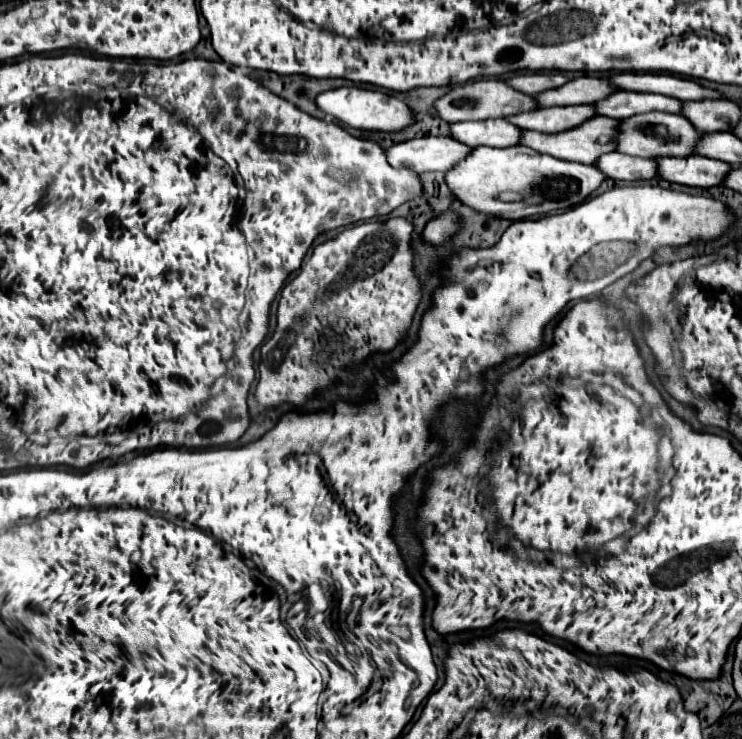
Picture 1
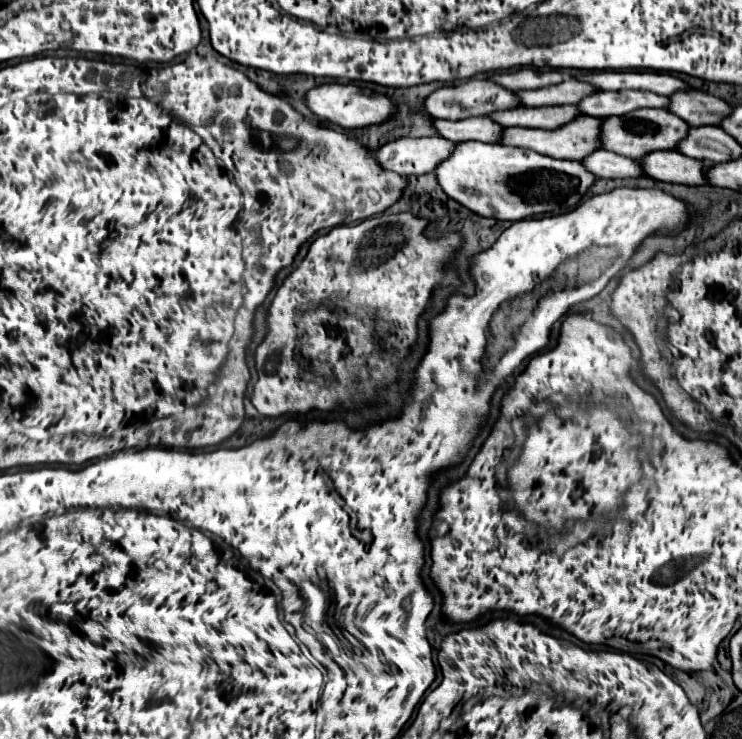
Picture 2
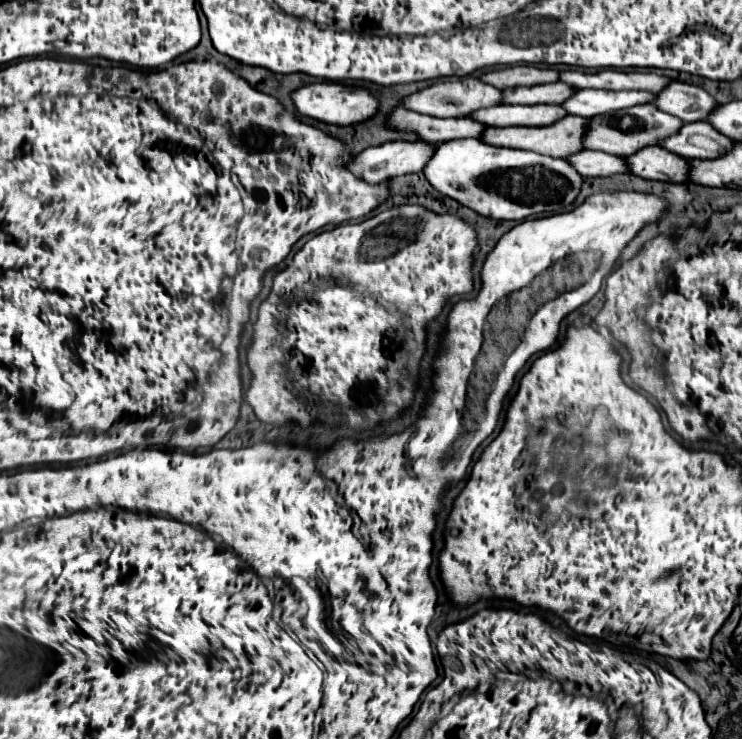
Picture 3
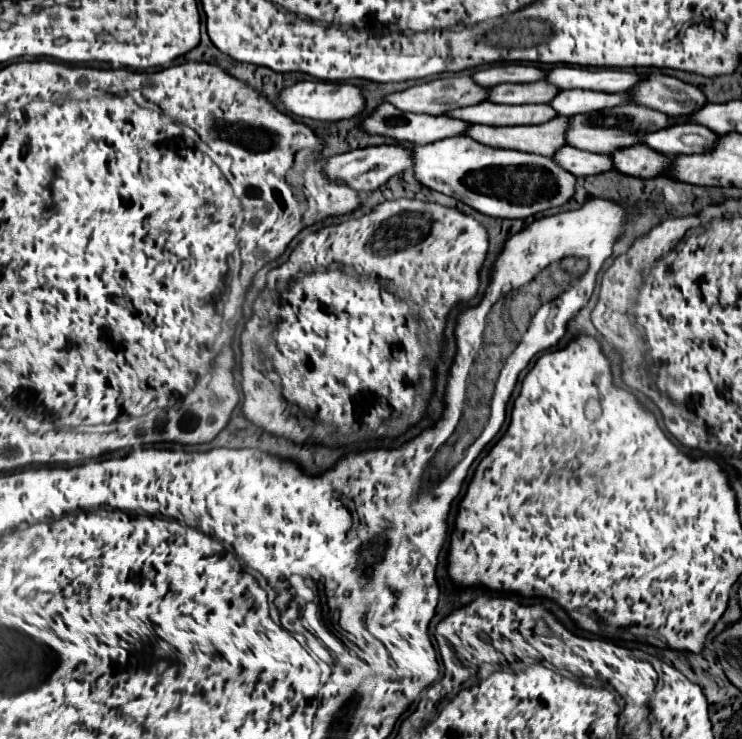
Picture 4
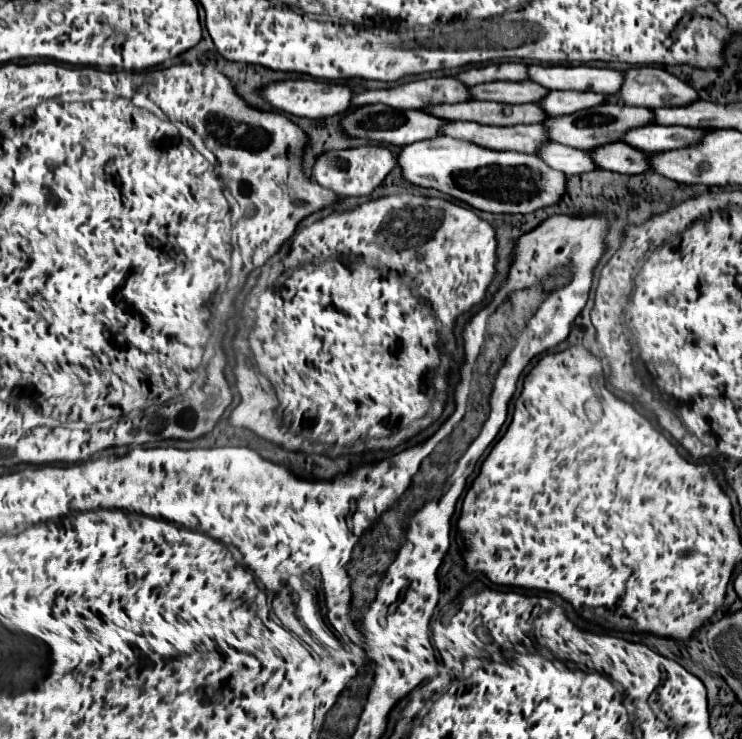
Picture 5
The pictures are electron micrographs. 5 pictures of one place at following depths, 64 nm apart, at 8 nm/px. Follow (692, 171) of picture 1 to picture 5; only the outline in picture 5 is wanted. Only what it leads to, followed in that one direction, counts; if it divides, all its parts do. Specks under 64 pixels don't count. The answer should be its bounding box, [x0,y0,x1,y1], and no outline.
[588,142,648,174]

